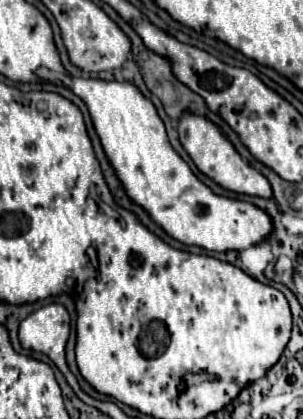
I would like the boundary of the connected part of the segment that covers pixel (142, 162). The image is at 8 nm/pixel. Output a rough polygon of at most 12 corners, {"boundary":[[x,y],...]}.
{"boundary":[[73,79],[129,199],[207,251],[269,237],[173,151],[133,83]]}

